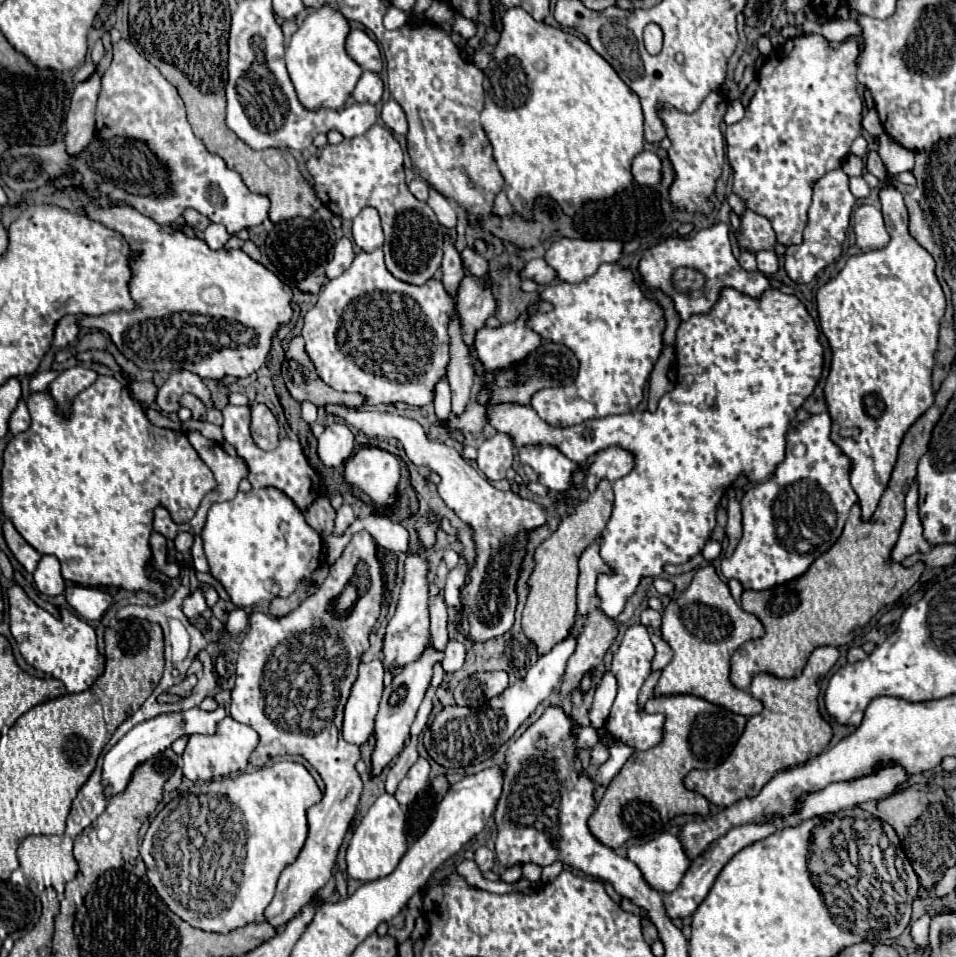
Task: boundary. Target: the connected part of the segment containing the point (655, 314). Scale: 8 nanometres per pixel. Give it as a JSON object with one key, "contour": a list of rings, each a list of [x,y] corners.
{"contour":[[[604,263],[582,283],[548,285],[536,303],[552,303],[552,311],[536,311],[526,325],[542,339],[566,345],[580,361],[576,383],[540,389],[530,407],[552,427],[572,427],[586,419],[630,413],[644,399],[646,381],[664,349],[664,309],[648,297],[630,267]]]}

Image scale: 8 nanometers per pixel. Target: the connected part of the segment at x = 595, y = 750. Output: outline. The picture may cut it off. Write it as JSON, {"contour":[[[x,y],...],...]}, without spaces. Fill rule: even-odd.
{"contour":[[[598,743],[598,745],[592,747],[592,751],[590,751],[590,763],[592,763],[592,765],[602,765],[604,761],[608,761],[608,747],[602,745],[602,743]]]}

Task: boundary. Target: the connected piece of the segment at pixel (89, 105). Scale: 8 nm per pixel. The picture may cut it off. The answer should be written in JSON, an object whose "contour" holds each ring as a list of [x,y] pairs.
{"contour":[[[94,73],[86,81],[78,83],[66,115],[66,137],[70,137],[68,155],[76,157],[94,139],[94,107],[100,93],[100,75]]]}

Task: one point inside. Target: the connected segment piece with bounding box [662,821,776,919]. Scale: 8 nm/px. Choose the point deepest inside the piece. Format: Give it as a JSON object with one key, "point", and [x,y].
{"point":[701,875]}

